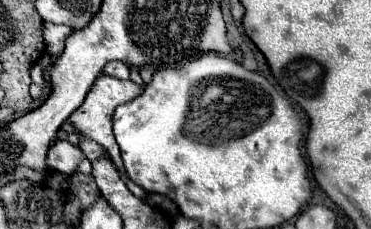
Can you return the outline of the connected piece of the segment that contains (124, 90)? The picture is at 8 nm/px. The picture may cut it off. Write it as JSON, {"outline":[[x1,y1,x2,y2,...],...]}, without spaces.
{"outline":[[100,75,100,77,94,81,92,89,88,91,88,97,84,99,84,103,70,115,70,123,72,123,82,135,86,135,86,137,94,139,96,143,104,145,106,151,108,151,108,157,112,159,112,163,116,165,116,169,118,169,120,173,124,173,124,175,126,175,126,169,124,169,124,163,122,163,122,159,120,159,120,149,118,149,118,143,116,143,116,139,114,139,114,133,112,133,112,113,114,113,114,109,116,109,118,105,132,101,132,99,138,97,142,91,144,91,144,89,142,89,140,85,136,85,134,81,130,81,130,79,128,79,128,81,120,81,120,79,114,79,114,77]]}

